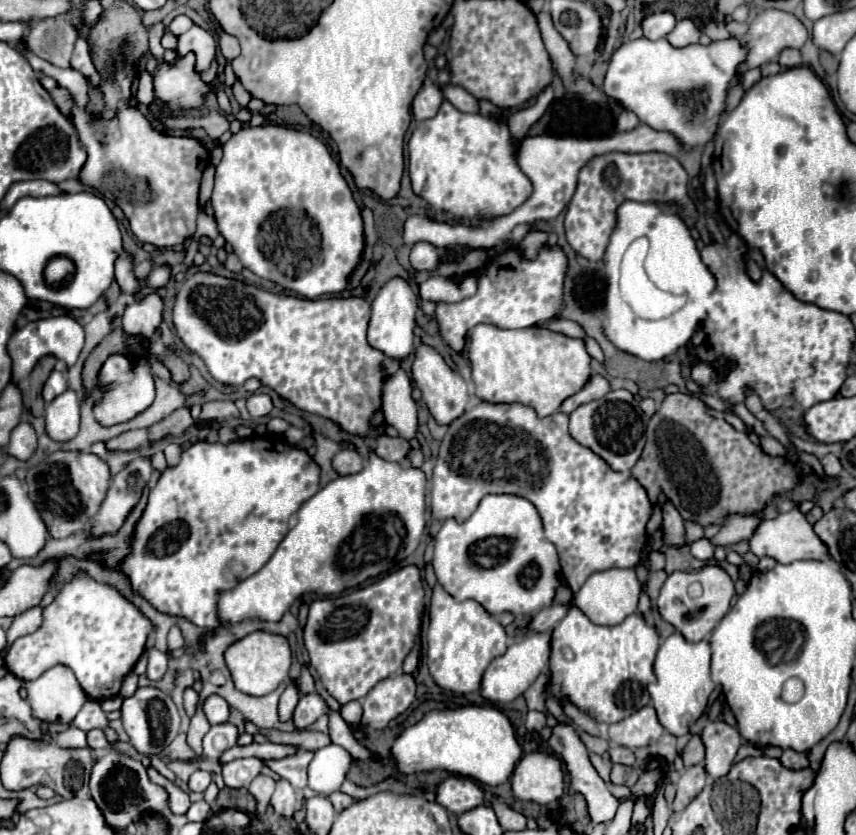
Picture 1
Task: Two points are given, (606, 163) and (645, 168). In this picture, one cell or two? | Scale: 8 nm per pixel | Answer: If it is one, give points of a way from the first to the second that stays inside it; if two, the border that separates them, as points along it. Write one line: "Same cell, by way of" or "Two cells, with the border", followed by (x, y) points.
Same cell, by way of (616, 156), (632, 171)

